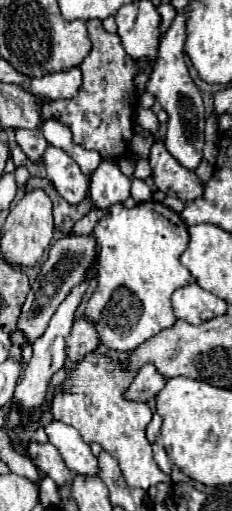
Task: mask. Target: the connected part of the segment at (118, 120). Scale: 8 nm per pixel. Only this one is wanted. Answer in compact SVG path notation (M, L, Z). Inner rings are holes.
M100 19L86 21L88 35L92 41L92 51L82 61L82 87L78 95L68 101L40 101L42 119L56 119L72 129L74 143L84 149L98 151L104 159L126 157L130 155L130 143L134 137L134 101L138 93L134 89L132 77L138 73L136 61L124 51L118 35L110 35L104 31Z

